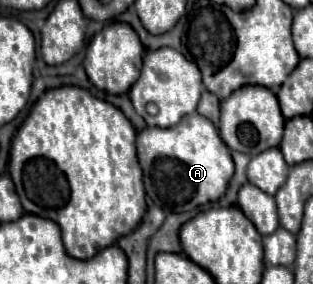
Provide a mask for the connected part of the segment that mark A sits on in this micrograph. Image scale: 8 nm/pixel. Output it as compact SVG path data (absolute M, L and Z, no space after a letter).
M191 113L179 121L179 125L161 129L145 127L137 133L137 159L143 169L143 183L153 203L171 213L185 213L217 201L225 195L229 179L233 177L233 159L223 145L215 125L199 115Z

